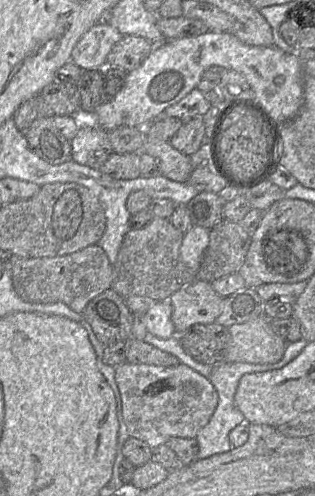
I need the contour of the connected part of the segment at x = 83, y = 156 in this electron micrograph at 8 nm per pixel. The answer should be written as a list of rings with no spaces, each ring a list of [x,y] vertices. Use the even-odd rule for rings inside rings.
[[[82,126],[71,141],[72,160],[100,169],[113,152],[106,130],[95,126]]]

